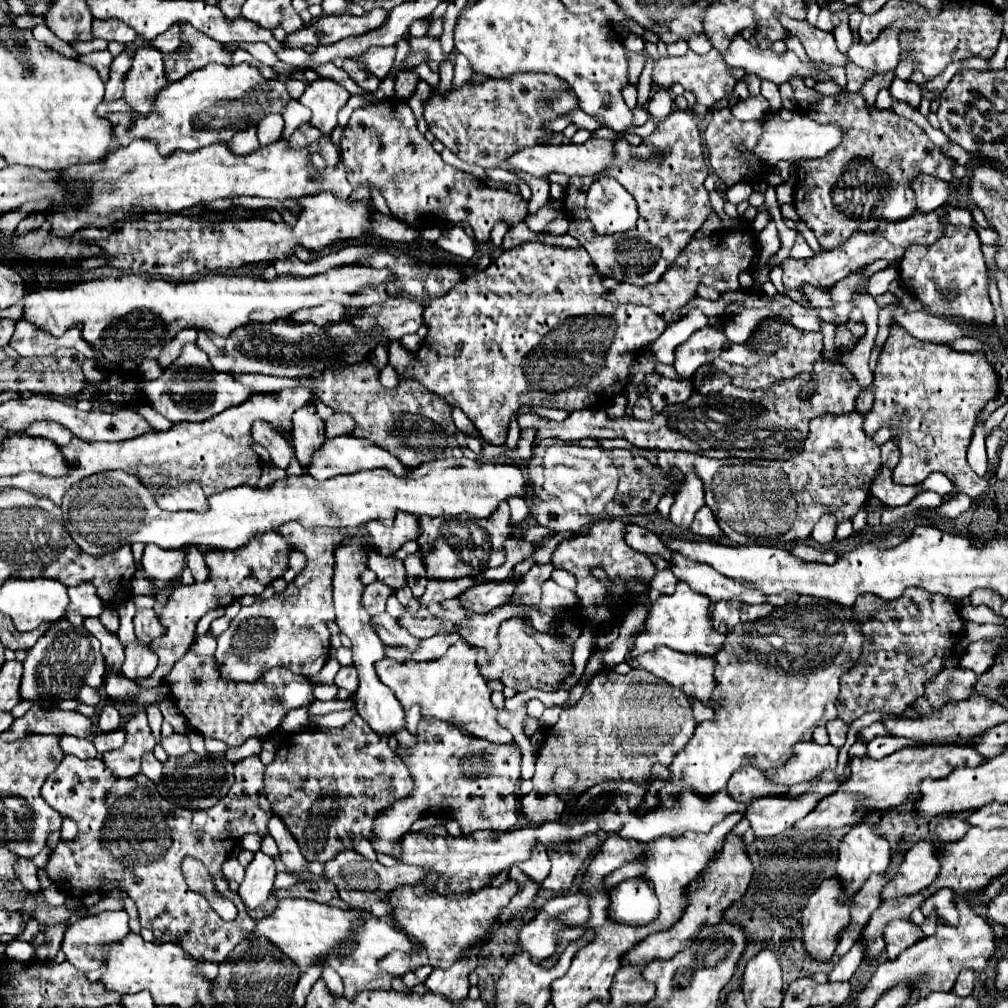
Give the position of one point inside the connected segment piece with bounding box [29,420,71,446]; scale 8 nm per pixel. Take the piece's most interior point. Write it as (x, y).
(56, 432)

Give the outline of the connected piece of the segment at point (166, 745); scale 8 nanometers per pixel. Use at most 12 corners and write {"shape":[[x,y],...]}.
{"shape":[[181,734],[163,738],[169,756],[189,752],[189,740]]}

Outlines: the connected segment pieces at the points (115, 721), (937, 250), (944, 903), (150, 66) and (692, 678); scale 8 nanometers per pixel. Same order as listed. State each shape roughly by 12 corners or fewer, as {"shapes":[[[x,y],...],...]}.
{"shapes":[[[105,704],[97,716],[99,732],[113,732],[121,716],[113,704]],[[973,228],[907,248],[899,276],[925,312],[995,320]],[[941,888],[921,904],[925,916],[935,912],[939,920],[955,924],[953,892]],[[141,46],[125,76],[123,100],[139,112],[167,86],[163,54]],[[667,646],[625,656],[687,696],[711,706],[713,658]]]}

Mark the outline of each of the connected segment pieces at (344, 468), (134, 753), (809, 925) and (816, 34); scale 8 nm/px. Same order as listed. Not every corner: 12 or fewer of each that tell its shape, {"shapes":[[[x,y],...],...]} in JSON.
{"shapes":[[[335,436],[313,456],[307,474],[339,474],[407,468],[365,438]],[[145,708],[125,724],[127,740],[103,754],[115,776],[141,772],[141,756],[153,750],[155,738]],[[835,878],[811,894],[801,918],[805,952],[829,962],[849,924]],[[783,16],[813,62],[845,66],[831,32]]]}

